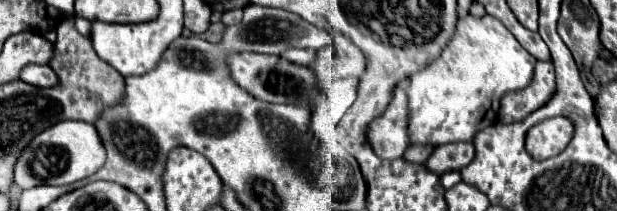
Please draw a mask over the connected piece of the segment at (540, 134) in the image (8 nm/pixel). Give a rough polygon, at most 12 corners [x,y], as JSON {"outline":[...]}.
{"outline":[[551,118],[527,134],[533,158],[551,158],[565,150],[573,124]]}

